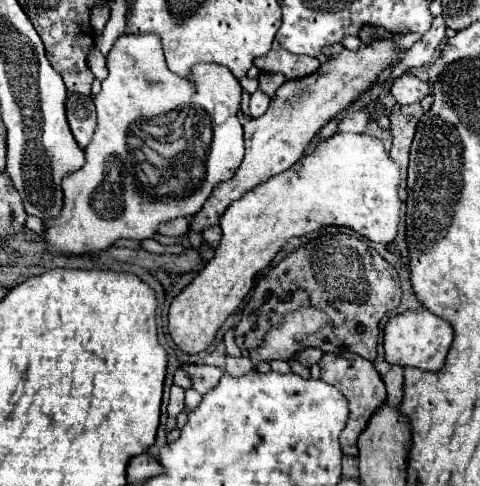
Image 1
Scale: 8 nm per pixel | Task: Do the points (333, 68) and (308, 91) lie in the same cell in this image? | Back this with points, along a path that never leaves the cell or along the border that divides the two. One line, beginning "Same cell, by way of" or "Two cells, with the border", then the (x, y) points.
Same cell, by way of (328, 82)

